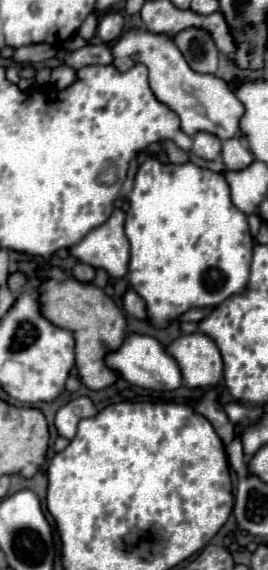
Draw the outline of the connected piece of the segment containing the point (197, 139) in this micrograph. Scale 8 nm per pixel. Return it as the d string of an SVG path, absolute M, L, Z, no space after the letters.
M196 133L194 135L192 153L198 155L200 159L214 161L216 157L220 157L220 149L222 149L222 141L216 135L210 135L210 133Z

